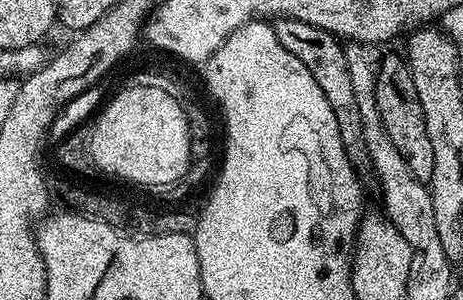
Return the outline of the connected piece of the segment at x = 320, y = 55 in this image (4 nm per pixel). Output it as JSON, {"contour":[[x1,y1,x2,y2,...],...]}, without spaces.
{"contour":[[280,18,274,23,275,35,281,46,287,52,301,60,301,64,309,69,313,80,325,95,333,116,336,117,337,130,340,133,342,146,345,148,346,158,355,172,358,185,371,192,379,190,379,178,376,168,369,157,369,150,365,145,364,128,361,124,361,110,357,105,357,96,354,95,353,82,350,79,346,47,334,34,325,32,319,26,305,24,304,21,292,18]]}

